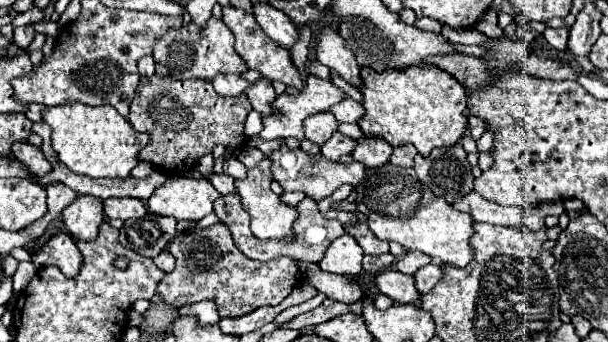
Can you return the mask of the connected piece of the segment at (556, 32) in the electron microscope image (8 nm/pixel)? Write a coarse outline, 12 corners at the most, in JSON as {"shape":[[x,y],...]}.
{"shape":[[547,28],[543,32],[553,48],[565,50],[567,48],[567,30]]}

